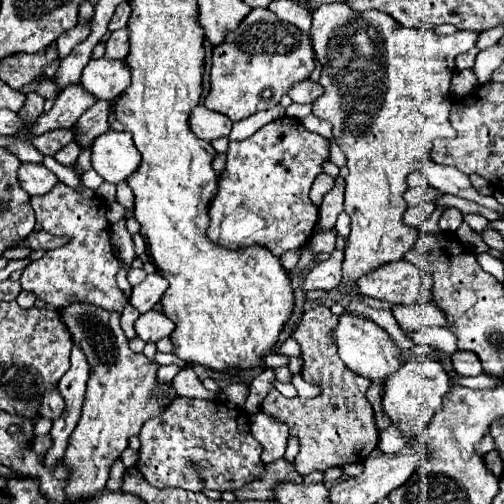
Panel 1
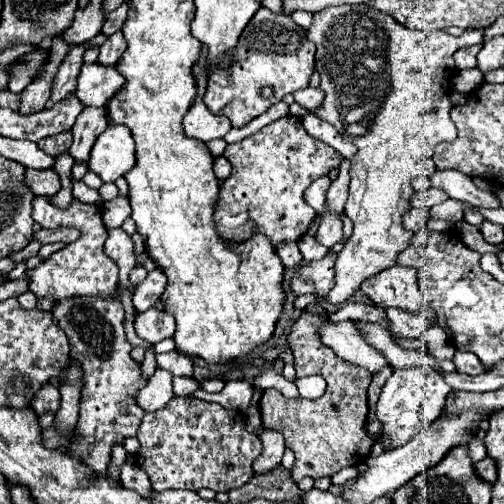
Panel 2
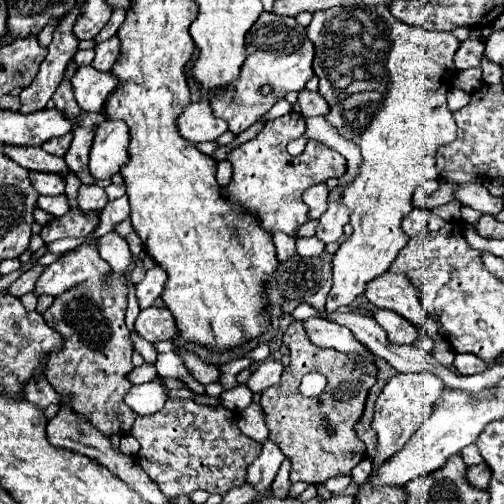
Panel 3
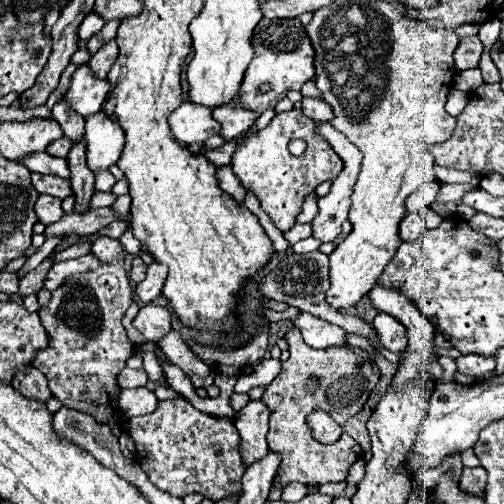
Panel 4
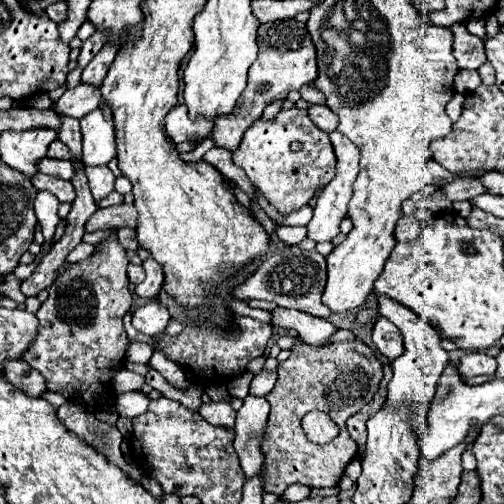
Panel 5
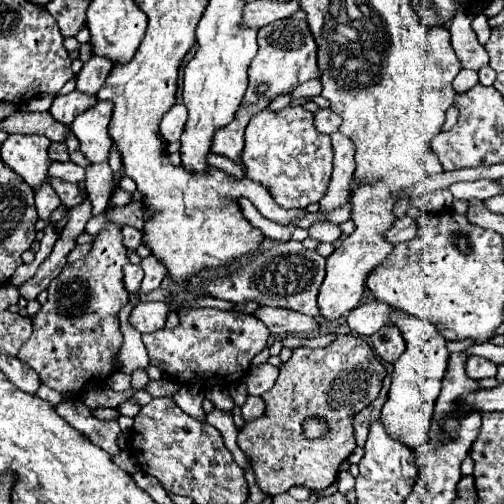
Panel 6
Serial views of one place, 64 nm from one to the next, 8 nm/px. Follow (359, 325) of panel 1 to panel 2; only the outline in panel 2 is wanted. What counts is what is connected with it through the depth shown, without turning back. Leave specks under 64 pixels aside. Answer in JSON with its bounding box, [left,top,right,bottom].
[320,320,392,374]

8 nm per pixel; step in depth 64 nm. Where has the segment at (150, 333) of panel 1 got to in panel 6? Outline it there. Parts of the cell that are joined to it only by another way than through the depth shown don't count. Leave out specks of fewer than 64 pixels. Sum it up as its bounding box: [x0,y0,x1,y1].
[130,302,168,334]

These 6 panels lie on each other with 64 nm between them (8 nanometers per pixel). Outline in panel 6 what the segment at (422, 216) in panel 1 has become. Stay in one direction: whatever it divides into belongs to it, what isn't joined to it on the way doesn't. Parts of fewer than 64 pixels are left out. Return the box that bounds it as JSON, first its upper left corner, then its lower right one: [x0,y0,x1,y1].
[386,216,418,244]

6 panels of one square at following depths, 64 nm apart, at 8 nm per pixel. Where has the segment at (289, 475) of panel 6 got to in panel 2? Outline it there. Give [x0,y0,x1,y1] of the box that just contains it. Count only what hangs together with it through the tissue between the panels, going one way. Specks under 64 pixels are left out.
[260,312,374,482]

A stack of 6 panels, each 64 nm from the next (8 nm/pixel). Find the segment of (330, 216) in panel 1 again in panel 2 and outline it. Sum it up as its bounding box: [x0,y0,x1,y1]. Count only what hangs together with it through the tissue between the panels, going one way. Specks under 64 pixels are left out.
[324,158,350,216]

